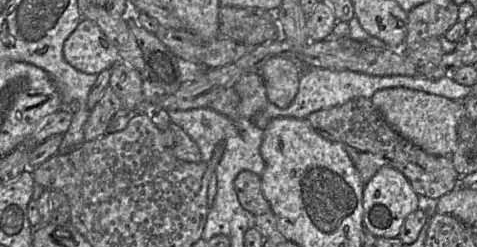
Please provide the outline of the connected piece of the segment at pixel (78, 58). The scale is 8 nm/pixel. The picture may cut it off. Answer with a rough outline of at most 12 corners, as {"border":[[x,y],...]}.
{"border":[[82,18],[63,44],[75,69],[99,74],[120,62],[118,49]]}

